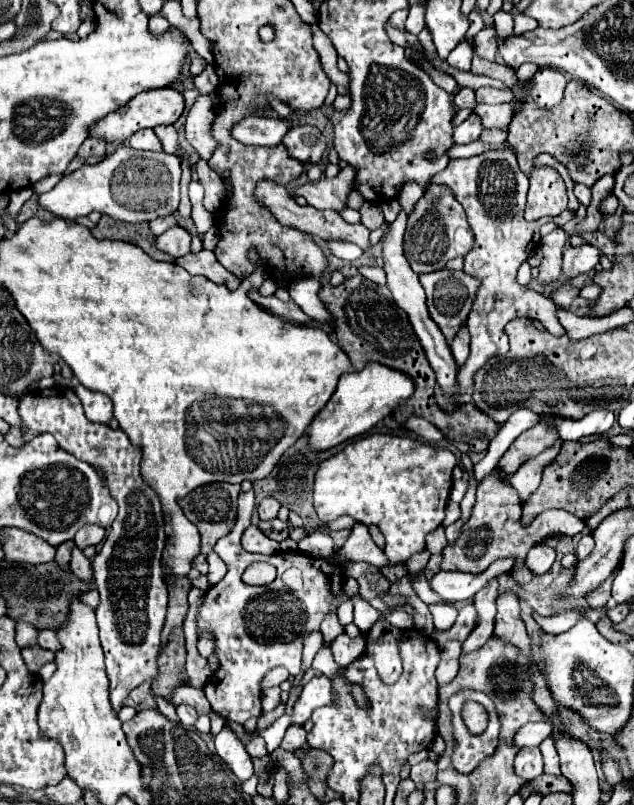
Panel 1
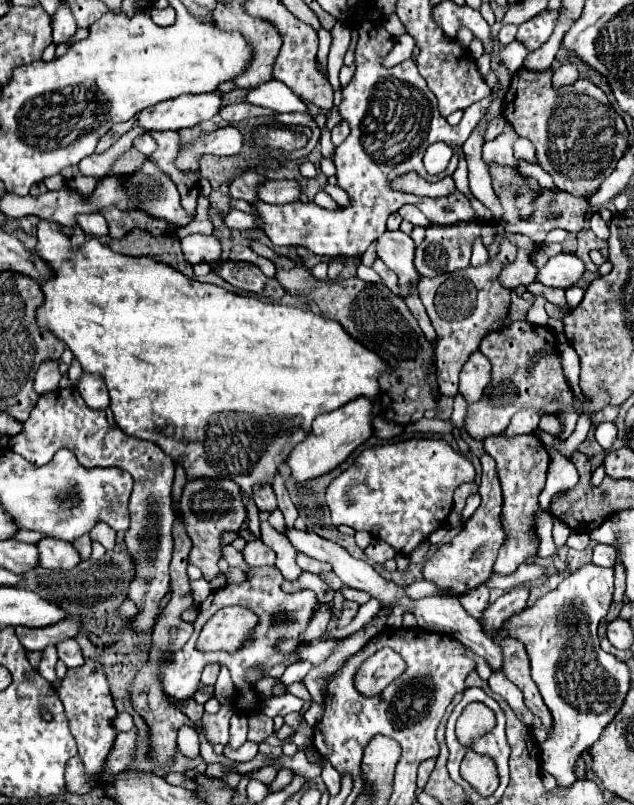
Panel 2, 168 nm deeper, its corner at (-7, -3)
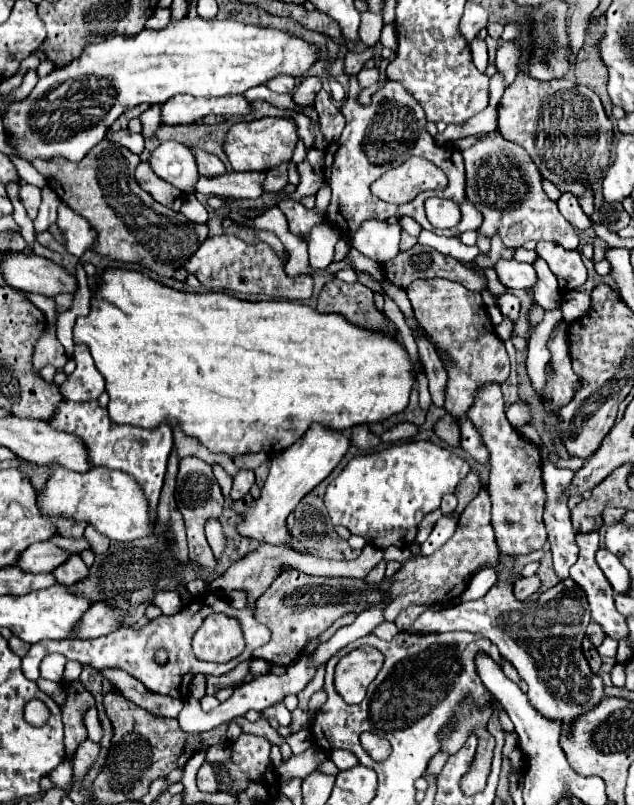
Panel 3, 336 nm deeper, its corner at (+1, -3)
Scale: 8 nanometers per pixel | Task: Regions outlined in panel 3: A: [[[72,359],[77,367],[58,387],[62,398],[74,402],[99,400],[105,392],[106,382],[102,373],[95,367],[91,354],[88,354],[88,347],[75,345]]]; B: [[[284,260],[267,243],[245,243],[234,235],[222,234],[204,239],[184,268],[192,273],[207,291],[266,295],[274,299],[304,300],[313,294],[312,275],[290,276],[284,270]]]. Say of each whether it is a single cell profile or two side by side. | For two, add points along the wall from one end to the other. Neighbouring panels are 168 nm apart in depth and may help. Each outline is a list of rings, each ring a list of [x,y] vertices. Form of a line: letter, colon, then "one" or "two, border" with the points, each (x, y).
A: one
B: one

